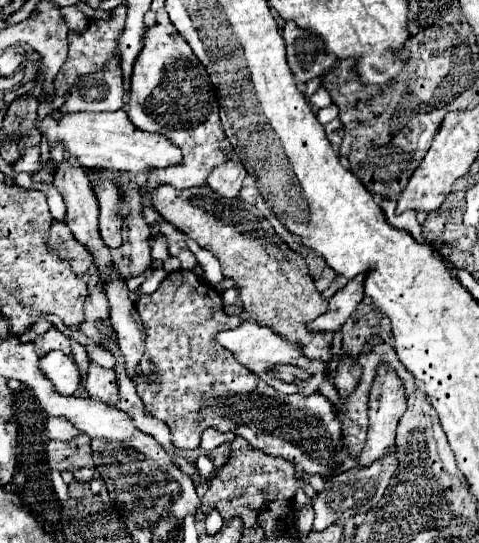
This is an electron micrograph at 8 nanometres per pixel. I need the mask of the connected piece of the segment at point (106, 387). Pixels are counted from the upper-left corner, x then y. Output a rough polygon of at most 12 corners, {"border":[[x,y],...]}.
{"border":[[91,364],[85,390],[93,400],[119,400],[115,370]]}

